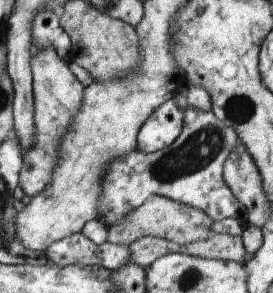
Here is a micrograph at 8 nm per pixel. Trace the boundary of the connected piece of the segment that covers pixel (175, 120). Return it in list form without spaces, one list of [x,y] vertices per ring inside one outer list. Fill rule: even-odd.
[[[174,96],[166,100],[138,131],[137,149],[143,153],[156,153],[169,147],[181,135],[184,118]]]

